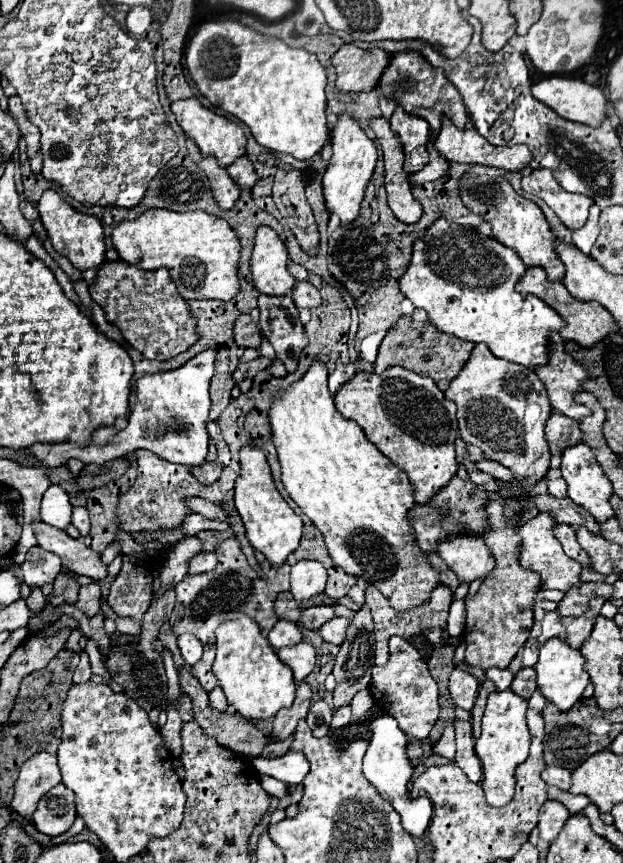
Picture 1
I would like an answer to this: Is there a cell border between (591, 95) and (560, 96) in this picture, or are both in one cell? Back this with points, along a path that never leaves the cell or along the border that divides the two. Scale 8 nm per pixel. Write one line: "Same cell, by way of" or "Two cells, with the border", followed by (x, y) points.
Same cell, by way of (575, 95)

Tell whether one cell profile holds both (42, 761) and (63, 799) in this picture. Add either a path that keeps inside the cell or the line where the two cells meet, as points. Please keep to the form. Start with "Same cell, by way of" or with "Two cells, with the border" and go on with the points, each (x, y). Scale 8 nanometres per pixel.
Two cells, with the border (31, 819), (37, 809), (39, 800), (46, 793), (49, 793), (51, 788), (62, 783)

